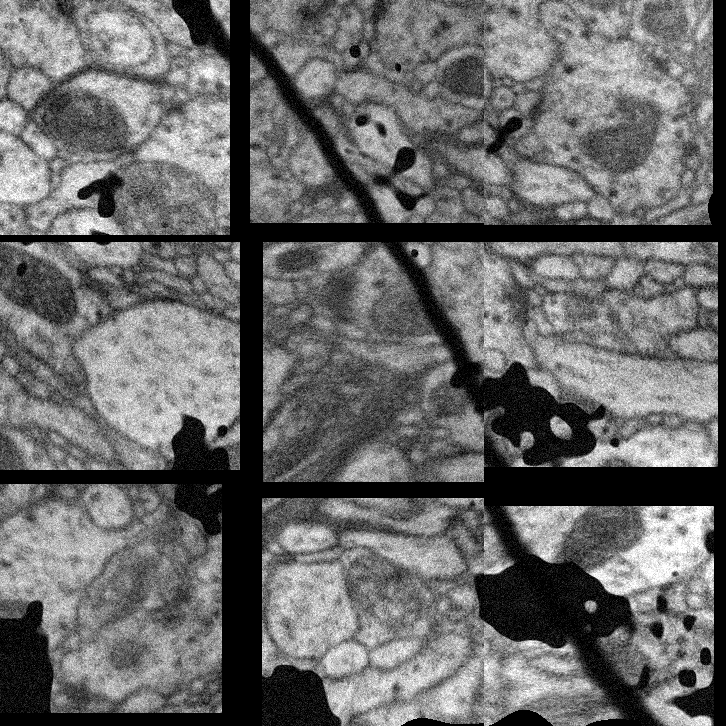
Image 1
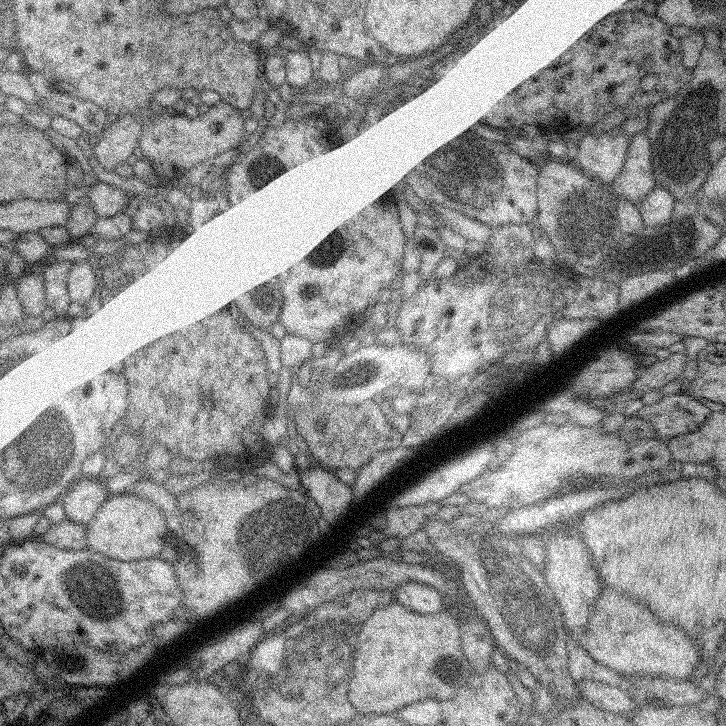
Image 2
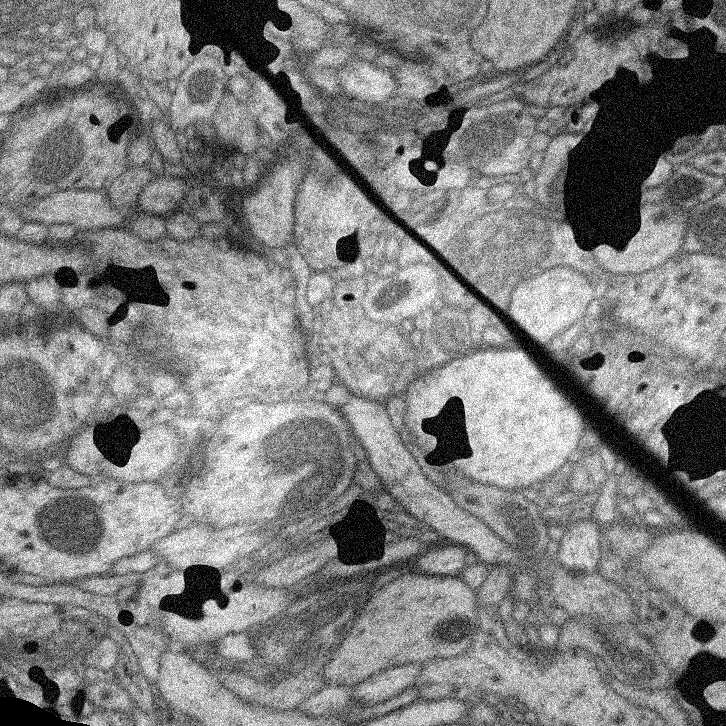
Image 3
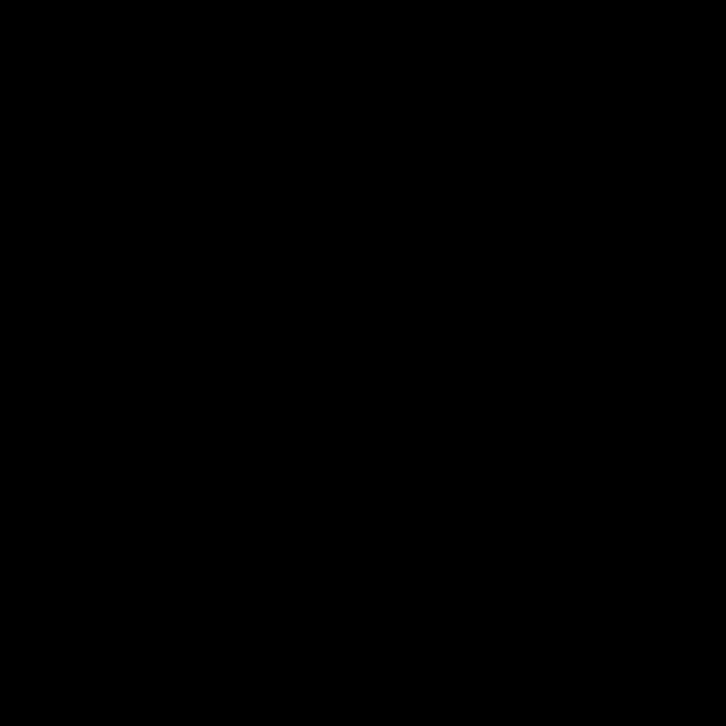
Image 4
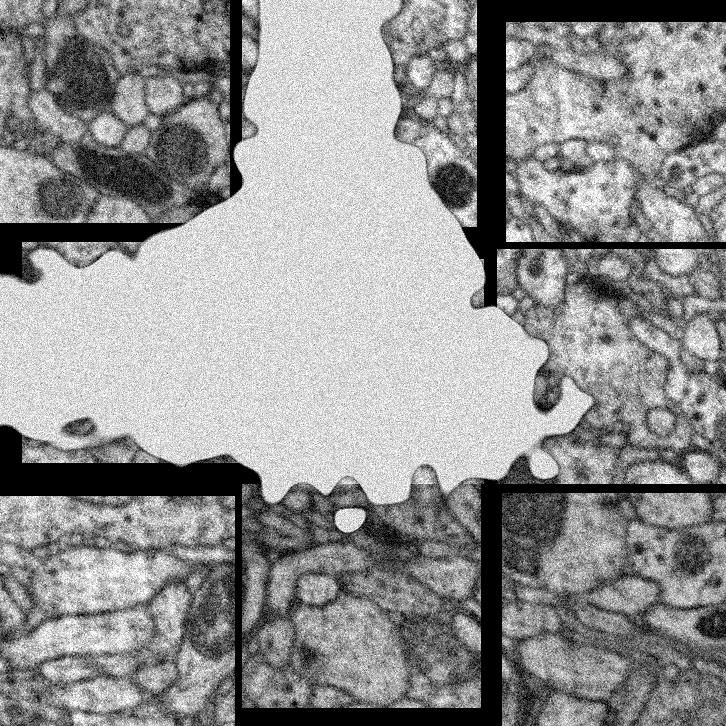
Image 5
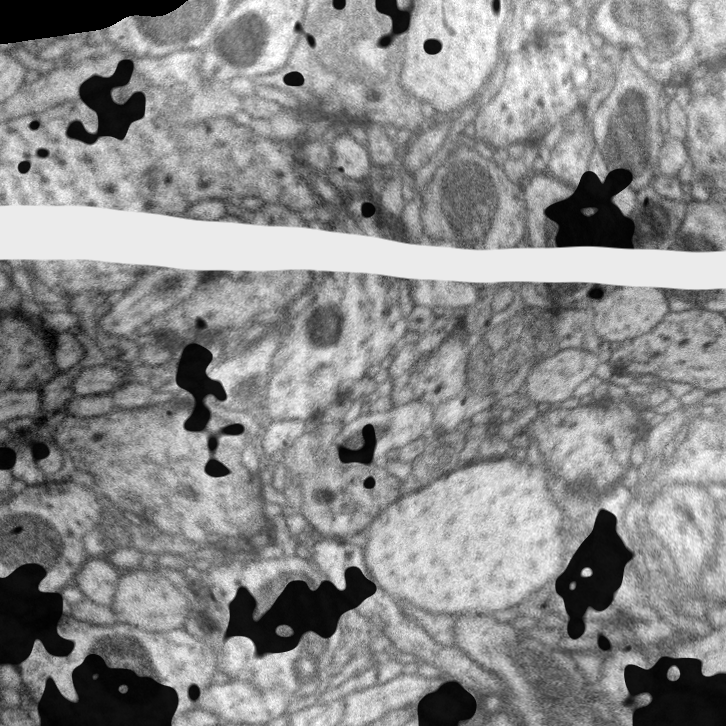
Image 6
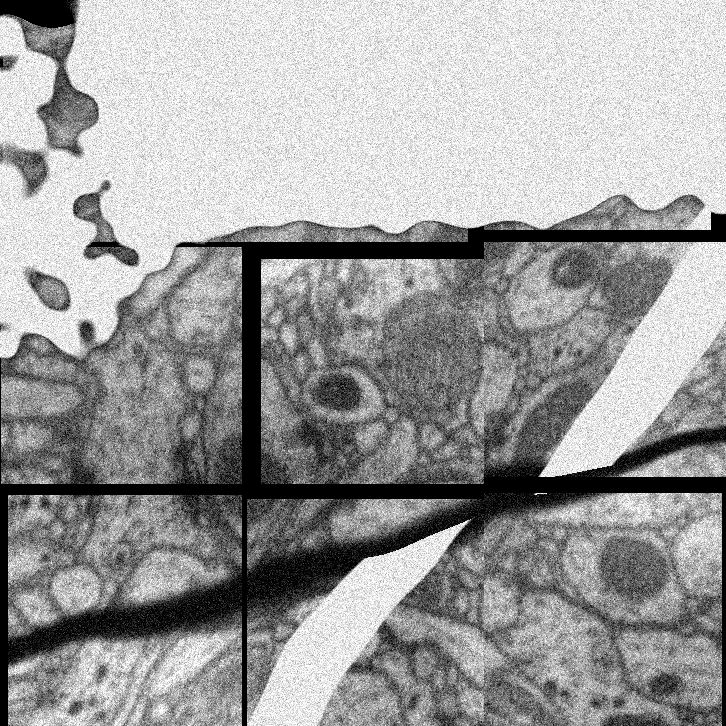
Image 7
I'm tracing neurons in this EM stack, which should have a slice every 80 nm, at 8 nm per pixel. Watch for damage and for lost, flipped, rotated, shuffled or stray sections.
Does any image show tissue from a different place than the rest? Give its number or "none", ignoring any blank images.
none

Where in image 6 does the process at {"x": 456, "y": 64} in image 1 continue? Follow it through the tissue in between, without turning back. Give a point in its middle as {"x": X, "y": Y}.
{"x": 167, "y": 287}

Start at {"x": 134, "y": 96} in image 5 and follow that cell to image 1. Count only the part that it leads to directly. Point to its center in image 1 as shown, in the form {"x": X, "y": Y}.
{"x": 27, "y": 86}

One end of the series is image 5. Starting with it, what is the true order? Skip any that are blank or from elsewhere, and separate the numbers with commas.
5, 2, 6, 3, 7, 1

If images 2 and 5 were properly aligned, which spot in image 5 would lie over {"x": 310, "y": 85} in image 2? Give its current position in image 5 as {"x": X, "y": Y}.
{"x": 404, "y": 89}

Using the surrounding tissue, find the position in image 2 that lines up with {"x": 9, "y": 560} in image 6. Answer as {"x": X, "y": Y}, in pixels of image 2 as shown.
{"x": 9, "y": 470}

